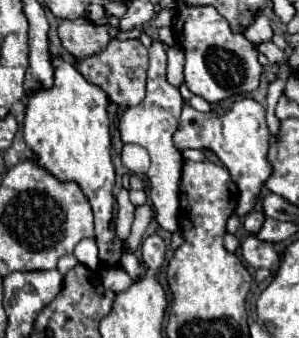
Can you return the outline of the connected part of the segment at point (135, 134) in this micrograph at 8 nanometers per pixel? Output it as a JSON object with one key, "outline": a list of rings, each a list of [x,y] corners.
{"outline":[[[156,41],[150,45],[150,67],[148,67],[148,85],[146,85],[146,97],[142,103],[128,107],[124,115],[120,117],[118,129],[124,143],[136,143],[142,145],[150,157],[152,165],[146,173],[150,183],[150,199],[154,205],[156,221],[164,231],[176,233],[178,231],[178,193],[180,193],[180,171],[182,171],[182,155],[172,143],[172,133],[176,131],[180,111],[184,107],[184,99],[178,91],[178,87],[170,85],[166,81],[166,45]]]}

